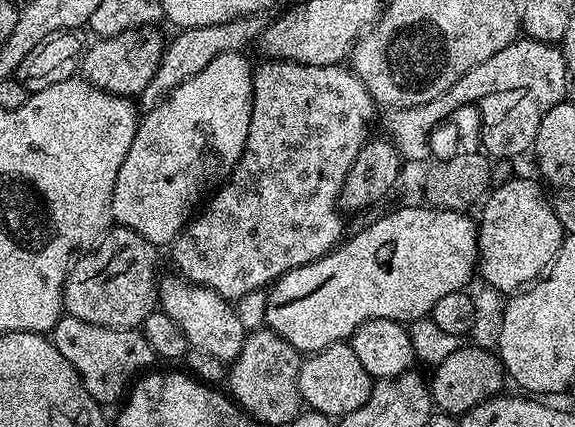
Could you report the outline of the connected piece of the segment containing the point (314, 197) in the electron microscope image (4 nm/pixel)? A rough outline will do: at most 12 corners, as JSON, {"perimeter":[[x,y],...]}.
{"perimeter":[[252,71],[238,163],[170,245],[229,299],[324,257],[374,102]]}

